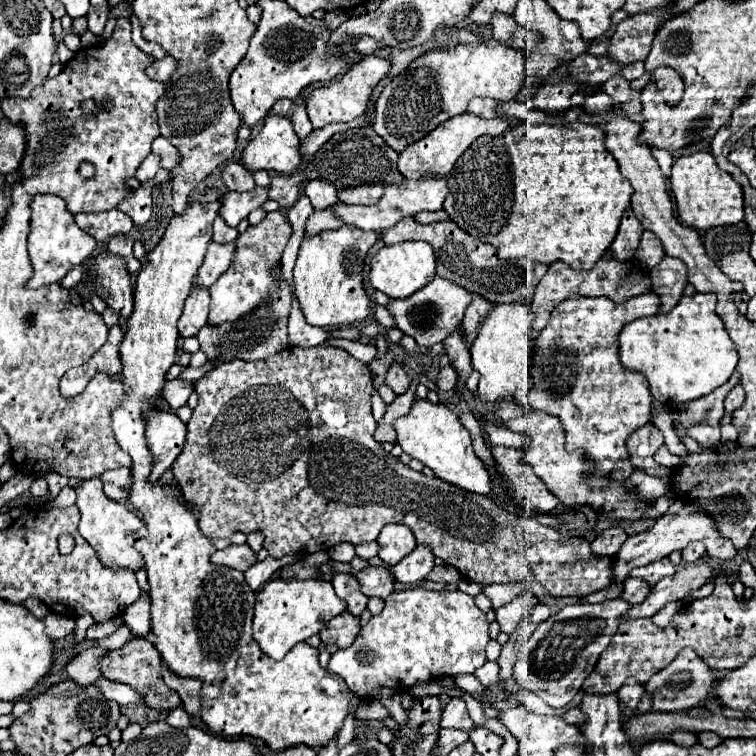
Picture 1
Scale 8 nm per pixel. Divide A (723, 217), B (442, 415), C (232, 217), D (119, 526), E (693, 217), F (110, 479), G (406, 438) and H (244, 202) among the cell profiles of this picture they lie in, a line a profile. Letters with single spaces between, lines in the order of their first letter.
A E
B G
C H
D
F

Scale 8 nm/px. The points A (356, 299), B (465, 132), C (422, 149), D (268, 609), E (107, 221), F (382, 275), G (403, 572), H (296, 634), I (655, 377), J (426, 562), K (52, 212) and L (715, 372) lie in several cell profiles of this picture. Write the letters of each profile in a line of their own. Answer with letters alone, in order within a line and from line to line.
A
B C
D H
E
F
G J
I L
K

